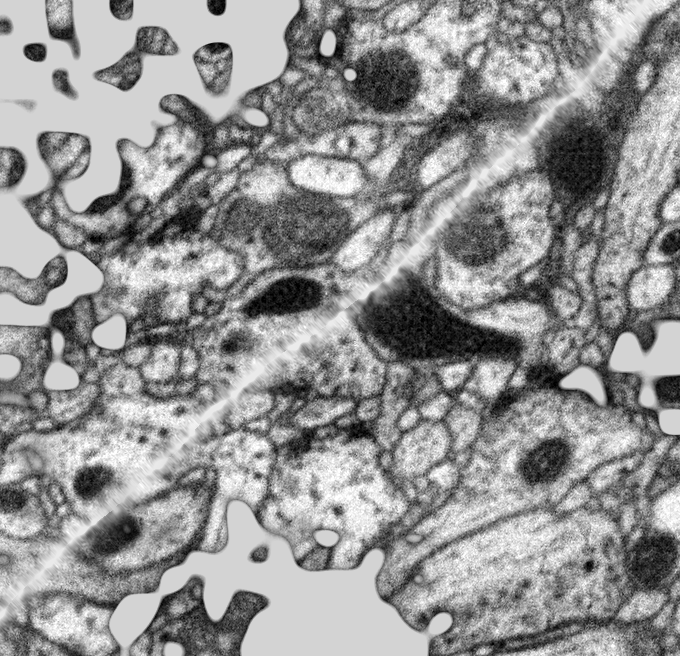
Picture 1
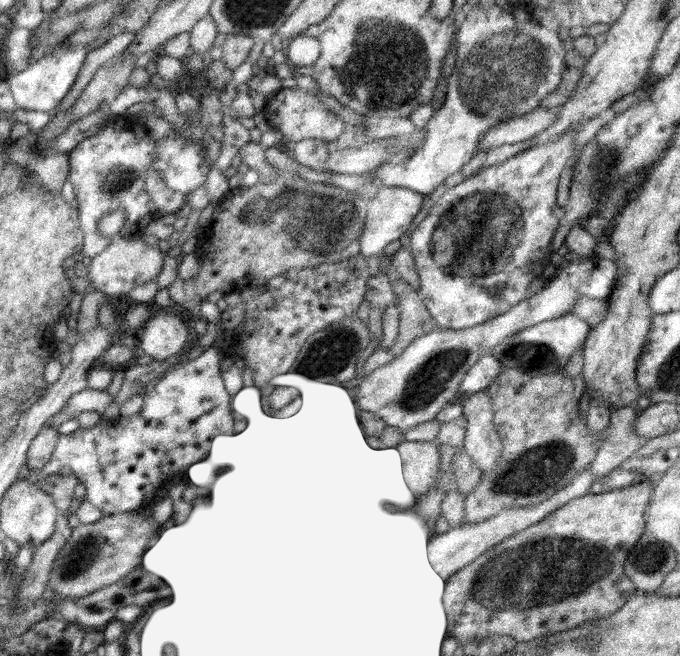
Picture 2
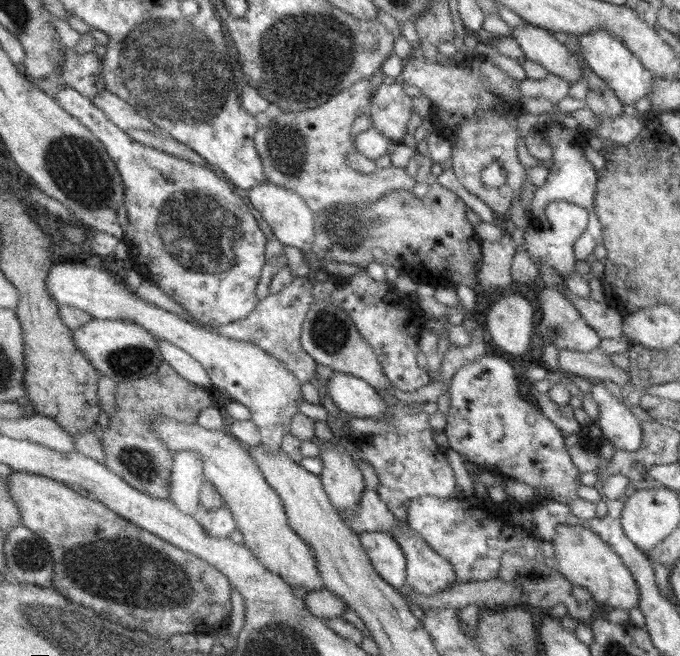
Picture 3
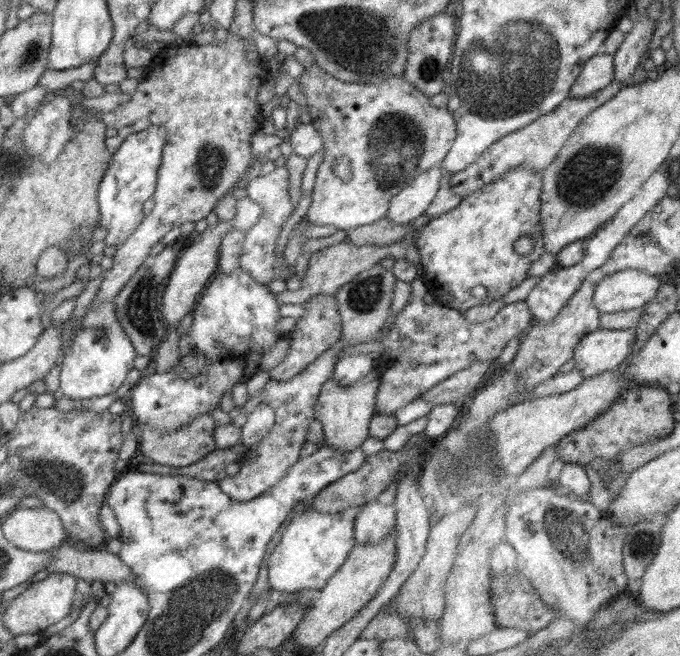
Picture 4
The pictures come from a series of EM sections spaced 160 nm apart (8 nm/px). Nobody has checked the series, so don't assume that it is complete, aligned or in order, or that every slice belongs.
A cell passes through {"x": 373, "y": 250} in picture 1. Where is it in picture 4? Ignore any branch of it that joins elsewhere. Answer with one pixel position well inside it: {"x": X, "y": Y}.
{"x": 411, "y": 202}

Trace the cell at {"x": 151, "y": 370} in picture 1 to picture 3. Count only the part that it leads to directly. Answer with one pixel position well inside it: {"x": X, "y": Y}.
{"x": 510, "y": 324}

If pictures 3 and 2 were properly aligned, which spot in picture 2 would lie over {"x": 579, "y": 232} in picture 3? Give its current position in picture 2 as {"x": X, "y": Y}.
{"x": 100, "y": 232}

